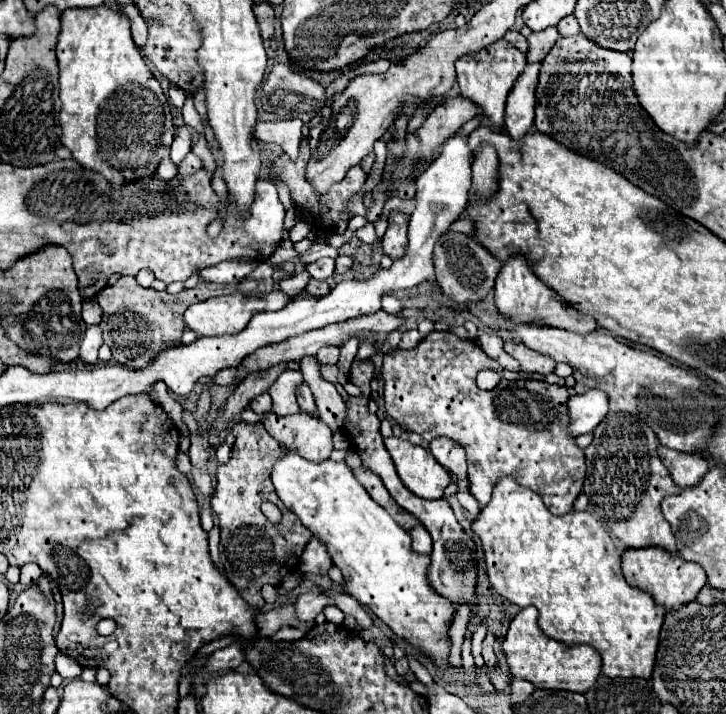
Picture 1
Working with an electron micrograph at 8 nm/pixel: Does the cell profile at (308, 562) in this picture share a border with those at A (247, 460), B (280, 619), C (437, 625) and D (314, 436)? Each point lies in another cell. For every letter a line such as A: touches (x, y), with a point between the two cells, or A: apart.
A: touches (303, 551)
B: apart
C: touches (325, 548)
D: apart

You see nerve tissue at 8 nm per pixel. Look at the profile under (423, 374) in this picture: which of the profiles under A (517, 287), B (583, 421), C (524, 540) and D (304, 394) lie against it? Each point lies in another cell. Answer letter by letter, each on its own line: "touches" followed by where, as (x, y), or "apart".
A: apart
B: touches (569, 418)
C: touches (531, 490)
D: apart

